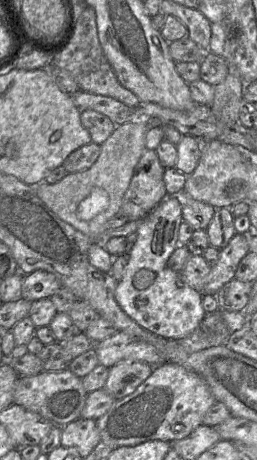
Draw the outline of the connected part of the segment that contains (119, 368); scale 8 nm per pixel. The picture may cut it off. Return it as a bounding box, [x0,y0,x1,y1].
[103,361,153,400]

